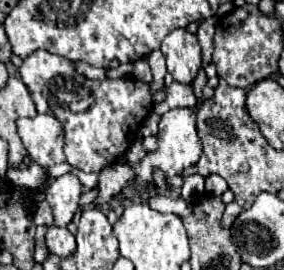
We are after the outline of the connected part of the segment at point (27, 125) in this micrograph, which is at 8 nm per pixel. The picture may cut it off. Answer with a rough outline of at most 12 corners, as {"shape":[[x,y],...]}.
{"shape":[[51,114],[19,118],[17,132],[43,168],[65,162],[63,126]]}

